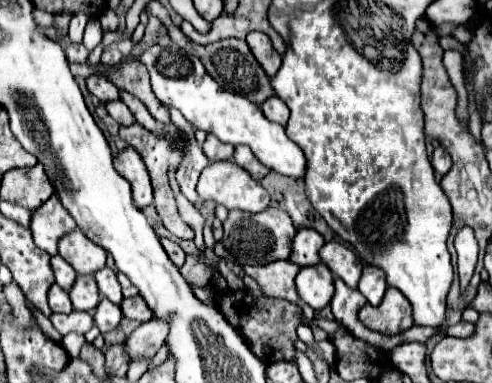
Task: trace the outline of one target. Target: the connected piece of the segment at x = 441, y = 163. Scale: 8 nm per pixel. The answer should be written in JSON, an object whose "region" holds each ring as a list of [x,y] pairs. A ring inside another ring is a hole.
{"region":[[[436,148],[434,150],[434,154],[432,154],[432,168],[440,176],[444,176],[452,168],[452,160],[450,160],[448,152],[444,152],[444,148]]]}

